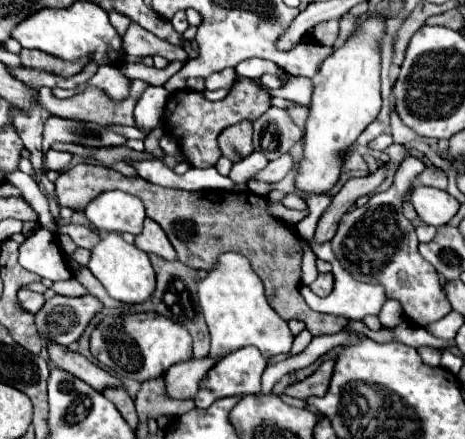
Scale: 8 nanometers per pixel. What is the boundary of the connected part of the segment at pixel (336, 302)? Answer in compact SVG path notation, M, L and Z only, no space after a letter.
M313 245L313 251L315 251L315 255L317 255L319 259L323 259L323 261L327 261L327 263L333 265L333 277L335 277L333 291L331 291L331 295L327 295L327 297L317 297L317 295L311 293L307 287L301 289L303 299L307 301L307 305L309 305L313 311L331 313L331 315L345 315L345 317L349 317L349 319L363 319L363 317L367 317L367 315L379 315L379 311L381 311L381 307L383 307L385 299L387 299L383 285L379 285L379 283L371 285L371 283L361 283L361 281L357 281L347 269L341 267L341 263L337 261L337 257L335 257L331 245L317 245L317 247Z

